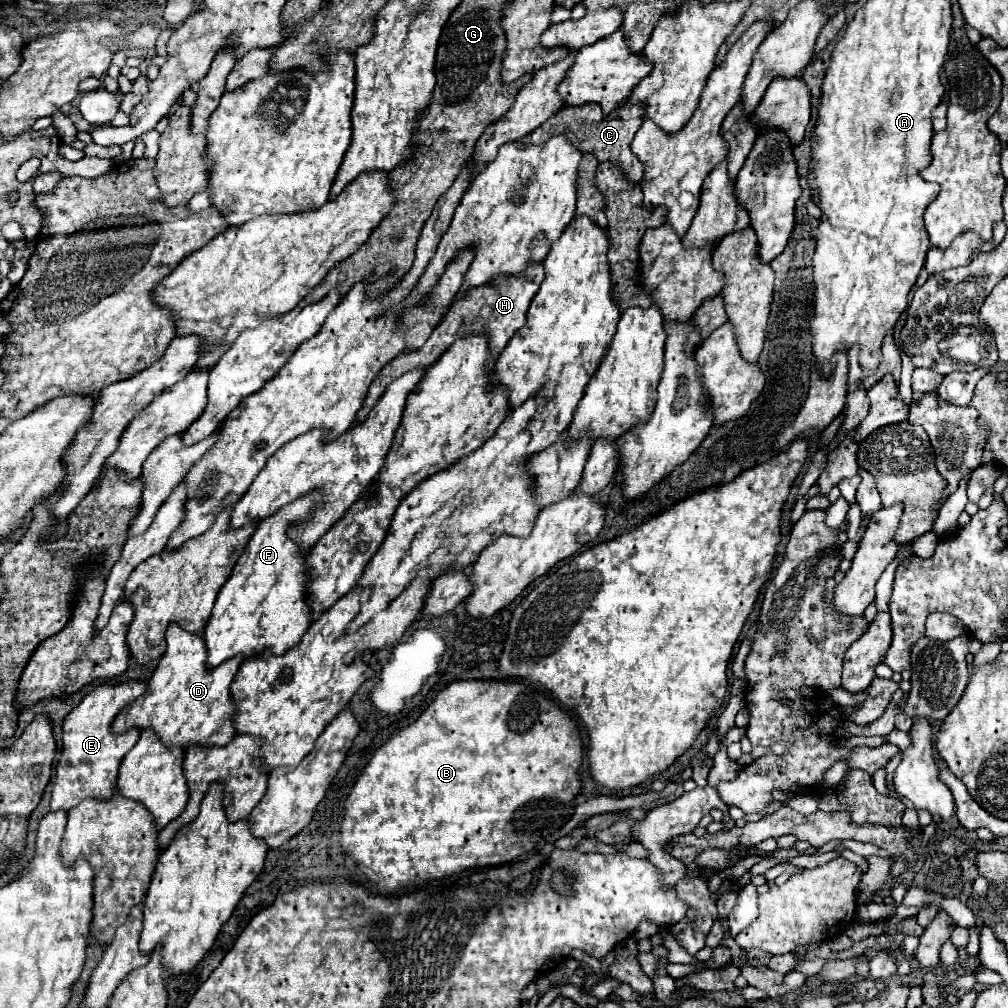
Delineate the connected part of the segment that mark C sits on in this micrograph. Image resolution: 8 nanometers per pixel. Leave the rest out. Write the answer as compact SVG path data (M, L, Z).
M642 102L640 104L622 104L620 108L612 110L610 114L604 114L598 104L582 104L582 106L568 106L568 108L564 106L552 118L548 118L542 126L538 126L532 132L532 136L522 138L520 142L542 144L554 132L566 132L566 136L570 136L570 140L574 144L578 144L578 148L582 148L582 152L594 152L600 162L606 162L606 160L620 162L626 172L626 178L632 182L640 182L644 176L644 162L638 160L638 156L634 156L634 152L630 150L630 142L644 120L644 110L646 108L642 108Z

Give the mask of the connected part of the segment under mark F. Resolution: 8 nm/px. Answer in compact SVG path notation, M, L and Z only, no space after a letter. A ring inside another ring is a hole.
M318 488L282 506L274 516L258 524L242 556L234 564L232 576L220 588L212 620L208 620L204 628L210 666L218 666L238 654L250 658L264 648L282 654L298 644L306 628L310 628L312 608L308 604L308 586L312 584L312 576L306 566L308 554L288 536L288 530L308 522L320 504L324 504L324 492Z

